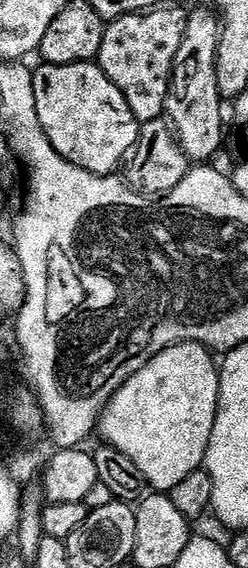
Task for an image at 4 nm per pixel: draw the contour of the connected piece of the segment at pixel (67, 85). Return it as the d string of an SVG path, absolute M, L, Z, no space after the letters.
M95 62L71 63L70 65L44 63L37 71L33 70L31 76L38 121L50 145L66 161L90 173L112 175L115 167L119 168L129 158L141 129L141 124L136 122L134 113L130 113L130 105L126 105L126 97L118 93L118 85L114 85L114 81L110 81L110 77L106 77L104 70Z

